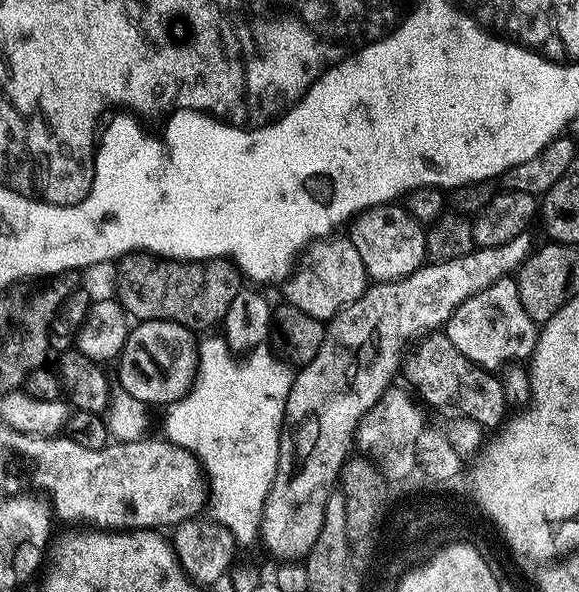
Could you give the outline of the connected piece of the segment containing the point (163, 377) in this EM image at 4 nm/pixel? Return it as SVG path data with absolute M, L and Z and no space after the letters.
M139 321L136 326L128 332L125 347L117 358L118 386L150 407L170 407L174 401L187 396L195 381L195 372L199 369L196 334L172 321Z

